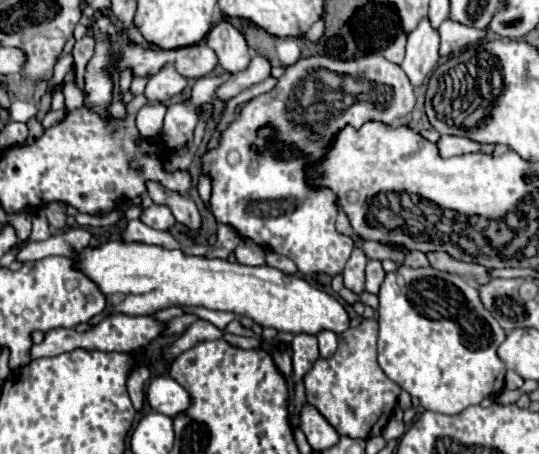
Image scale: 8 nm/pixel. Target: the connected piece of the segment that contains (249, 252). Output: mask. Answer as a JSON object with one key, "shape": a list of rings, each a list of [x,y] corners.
{"shape":[[[243,238],[239,242],[239,246],[235,248],[235,258],[239,264],[247,264],[247,266],[267,266],[265,262],[265,250],[255,244],[249,238]]]}

